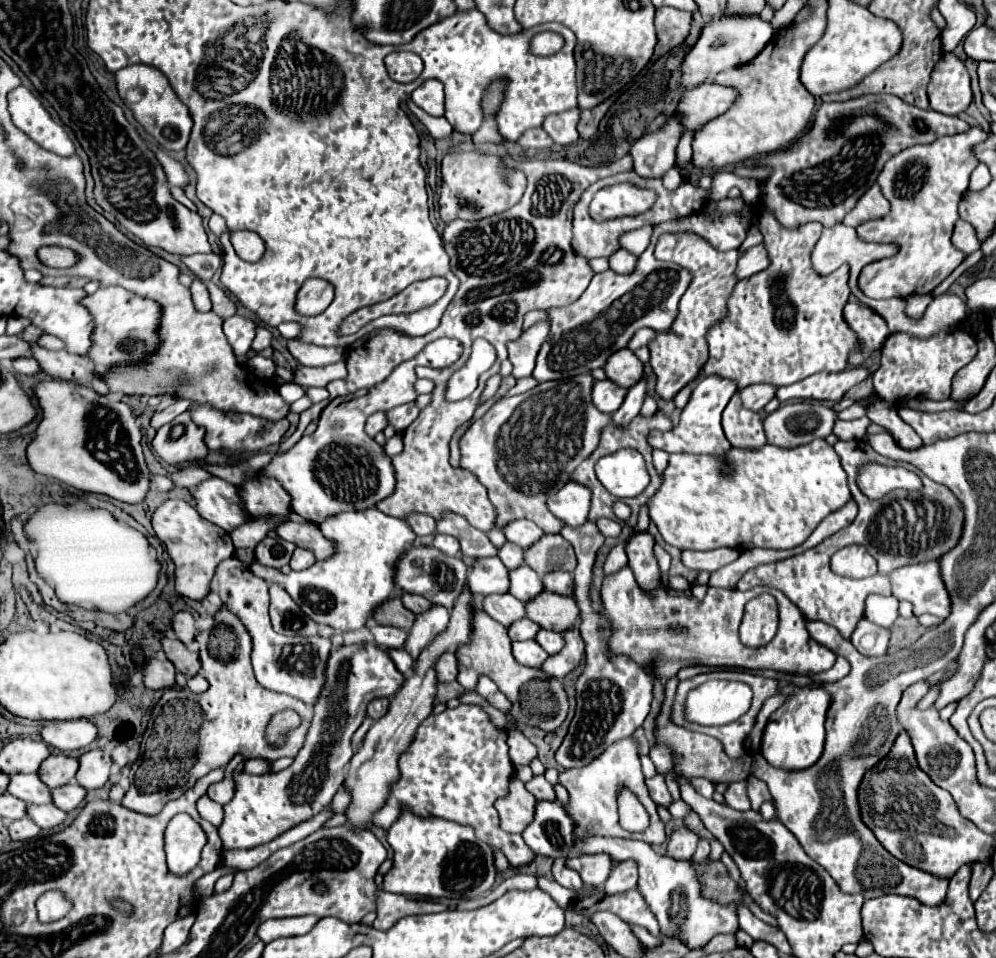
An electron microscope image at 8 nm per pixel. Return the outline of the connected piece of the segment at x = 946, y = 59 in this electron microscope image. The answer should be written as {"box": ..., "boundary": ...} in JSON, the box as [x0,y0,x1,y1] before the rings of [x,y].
{"box":[928,54,972,116],"boundary":[[[944,54],[934,68],[932,80],[928,84],[930,108],[942,114],[956,116],[964,112],[972,102],[970,76],[964,62],[954,54]]]}

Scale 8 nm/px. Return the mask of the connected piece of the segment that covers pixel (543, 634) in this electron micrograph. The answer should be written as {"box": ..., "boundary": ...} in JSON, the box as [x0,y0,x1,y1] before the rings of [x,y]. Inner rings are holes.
{"box":[536,630,564,656],"boundary":[[[540,630],[536,636],[536,642],[552,656],[558,654],[558,650],[564,648],[564,636],[554,632],[554,630]]]}

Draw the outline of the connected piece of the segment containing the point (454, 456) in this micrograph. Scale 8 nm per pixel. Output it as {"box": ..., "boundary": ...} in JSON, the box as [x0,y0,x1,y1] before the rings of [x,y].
{"box":[450,419,471,468],"boundary":[[[471,419],[464,423],[460,428],[456,430],[454,433],[454,436],[452,437],[452,440],[450,442],[450,463],[453,467],[458,468],[460,466],[460,452],[458,447],[458,442],[462,434],[466,432],[466,430],[471,425]]]}

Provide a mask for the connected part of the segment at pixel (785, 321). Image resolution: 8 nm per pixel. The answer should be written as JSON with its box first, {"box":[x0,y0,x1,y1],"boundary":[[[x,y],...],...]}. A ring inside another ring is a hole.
{"box":[704,210,858,390],"boundary":[[[770,210],[758,216],[770,266],[734,288],[728,302],[728,318],[708,334],[710,358],[704,374],[718,374],[738,384],[738,390],[752,384],[788,386],[818,372],[842,372],[848,368],[848,354],[858,348],[854,330],[844,320],[844,306],[850,296],[848,274],[816,274],[810,262],[822,224],[806,222],[798,228],[774,226]]]}

